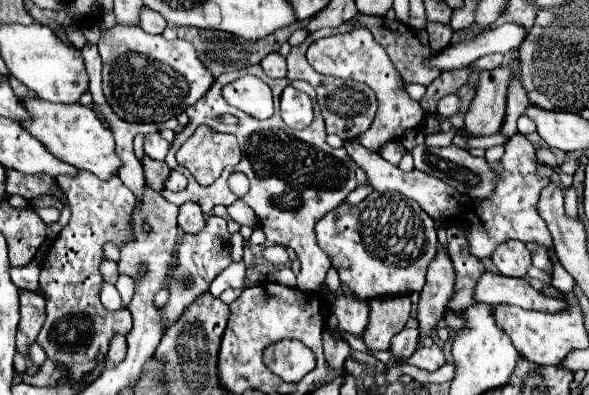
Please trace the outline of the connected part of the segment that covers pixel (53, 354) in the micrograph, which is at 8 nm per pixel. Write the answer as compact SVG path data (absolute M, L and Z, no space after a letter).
M80 171L76 179L62 175L58 179L58 185L68 197L72 217L60 231L60 235L52 241L40 271L40 287L48 293L48 315L36 341L46 351L48 359L70 369L70 379L80 379L104 359L112 335L116 331L124 335L132 327L130 313L126 309L120 309L104 311L100 331L102 309L98 295L104 283L100 273L100 263L104 261L104 245L112 241L120 247L122 243L128 243L132 239L134 231L130 231L130 219L136 199L120 179L110 179L108 183L104 183L102 179L96 179L96 175L88 175L88 171Z

